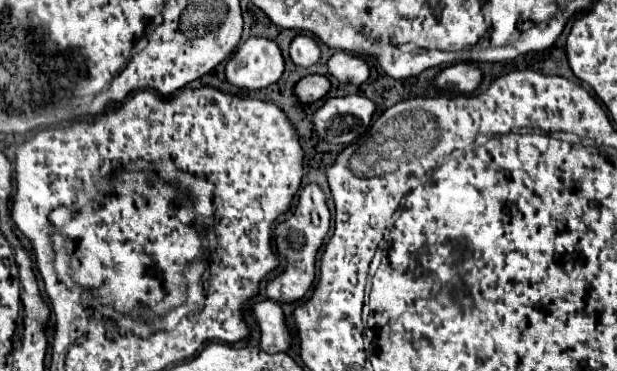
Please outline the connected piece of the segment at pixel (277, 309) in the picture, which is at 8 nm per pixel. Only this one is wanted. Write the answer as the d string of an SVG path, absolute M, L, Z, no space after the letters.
M261 300L251 306L251 316L255 318L261 342L259 348L265 352L285 352L291 344L289 328L285 322L285 314L281 306L273 300Z

